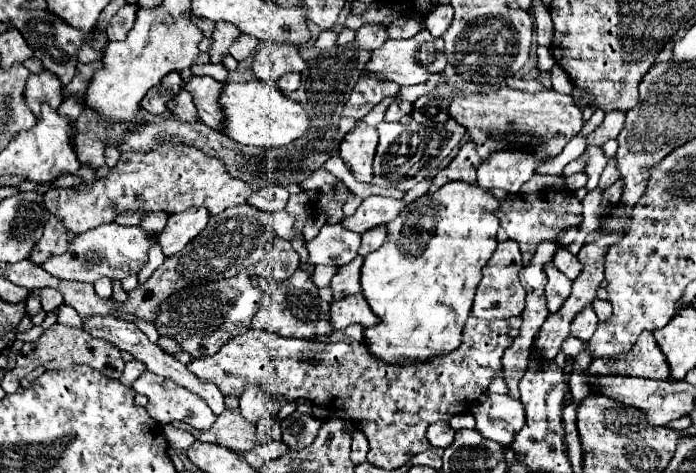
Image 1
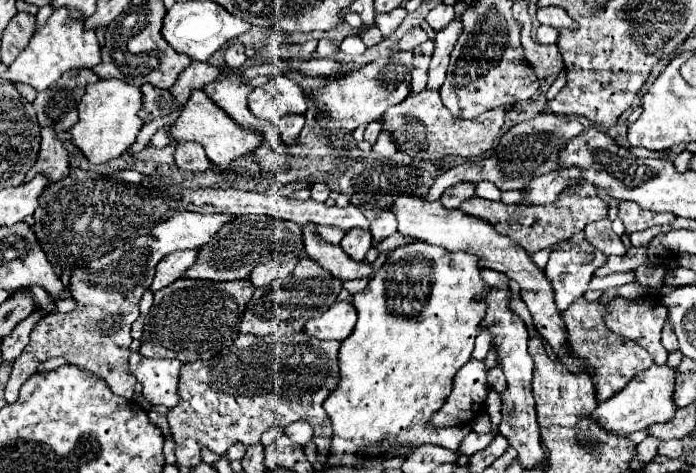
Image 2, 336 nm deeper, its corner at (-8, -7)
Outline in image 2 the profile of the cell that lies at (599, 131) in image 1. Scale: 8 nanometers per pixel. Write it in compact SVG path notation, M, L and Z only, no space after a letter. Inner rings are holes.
M568 168L560 172L550 172L544 176L538 176L530 180L530 184L524 190L522 204L550 204L556 200L556 196L568 188L568 180L578 178L578 168Z

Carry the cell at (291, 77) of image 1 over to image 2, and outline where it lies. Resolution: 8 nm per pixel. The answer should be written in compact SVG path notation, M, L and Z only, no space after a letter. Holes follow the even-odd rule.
M290 114L290 116L284 116L276 122L276 128L284 140L284 144L288 146L294 146L298 144L300 140L300 130L304 128L304 116L302 114Z

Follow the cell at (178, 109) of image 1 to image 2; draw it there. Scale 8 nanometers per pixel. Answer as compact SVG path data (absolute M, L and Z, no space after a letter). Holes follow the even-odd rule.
M182 142L176 146L176 166L180 170L192 170L192 172L206 172L210 168L210 160L206 158L206 152L200 144L194 142Z

